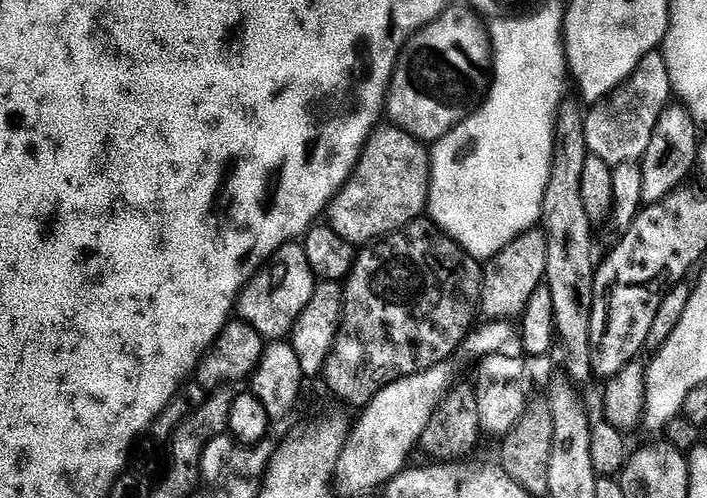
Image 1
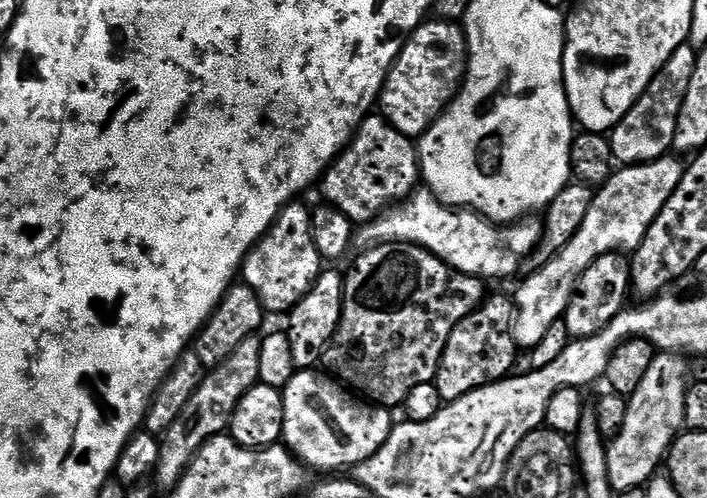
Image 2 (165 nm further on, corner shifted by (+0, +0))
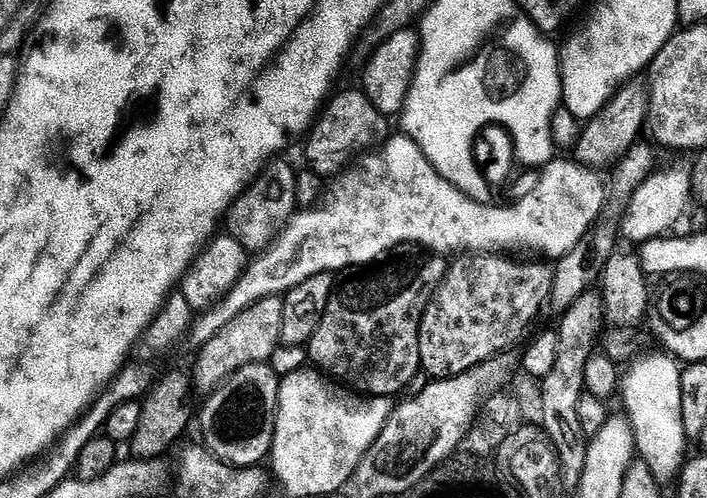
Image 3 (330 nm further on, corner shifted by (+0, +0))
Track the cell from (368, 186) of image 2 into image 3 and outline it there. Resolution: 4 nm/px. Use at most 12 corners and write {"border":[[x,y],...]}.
{"border":[[337,91],[306,136],[307,167],[340,176],[390,132],[363,91]]}

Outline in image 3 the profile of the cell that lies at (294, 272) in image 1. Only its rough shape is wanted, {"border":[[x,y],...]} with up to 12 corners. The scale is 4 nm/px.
{"border":[[269,163],[229,208],[227,235],[271,248],[298,211],[297,169]]}

